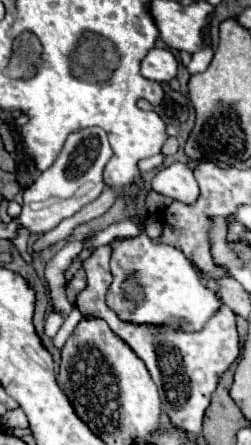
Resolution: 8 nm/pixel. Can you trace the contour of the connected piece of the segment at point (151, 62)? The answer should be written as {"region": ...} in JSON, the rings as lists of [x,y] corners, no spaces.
{"region":[[[154,47],[142,61],[142,75],[152,81],[170,81],[176,77],[178,71],[178,59],[170,49],[158,49]]]}

